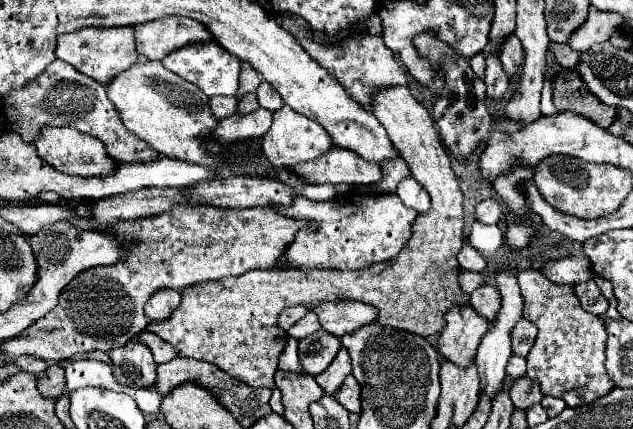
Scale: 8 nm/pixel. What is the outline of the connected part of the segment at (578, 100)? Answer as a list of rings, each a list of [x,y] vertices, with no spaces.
[[[565,71],[555,75],[553,103],[557,111],[577,111],[587,119],[595,121],[601,129],[609,129],[613,119],[617,119],[617,109],[603,105],[581,81],[577,71]]]

